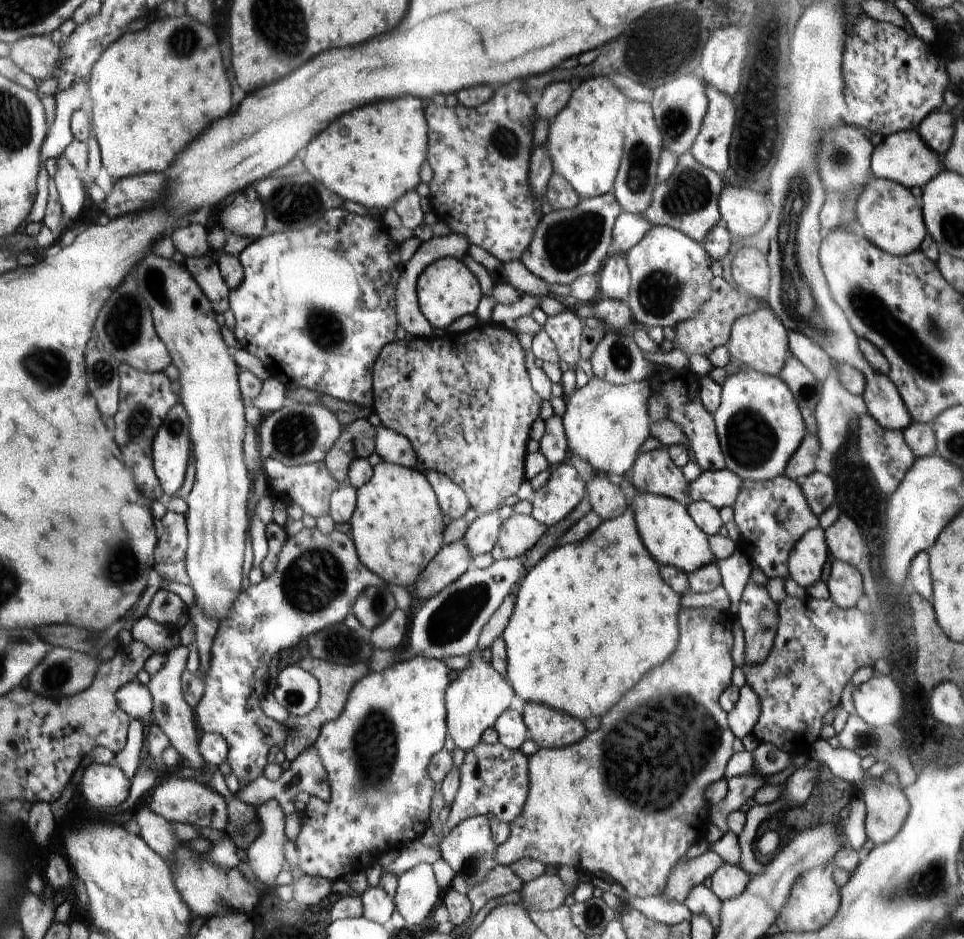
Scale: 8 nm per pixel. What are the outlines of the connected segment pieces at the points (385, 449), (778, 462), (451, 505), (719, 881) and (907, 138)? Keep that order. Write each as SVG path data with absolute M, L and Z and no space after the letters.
M388 427L377 428L375 446L377 454L387 463L418 470L418 455L412 443Z
M731 368L721 387L721 405L713 417L726 468L742 481L776 479L807 433L793 393L782 379L754 369L740 372Z
M426 469L424 475L433 485L434 492L437 492L437 500L448 518L460 518L471 507L464 489L450 480L448 475L430 469Z
M725 862L711 874L711 889L721 901L726 901L739 897L746 890L750 879L742 867Z
M916 128L889 134L873 151L872 176L896 181L906 188L919 186L922 189L930 179L937 177L944 170L946 168L939 154L922 140Z

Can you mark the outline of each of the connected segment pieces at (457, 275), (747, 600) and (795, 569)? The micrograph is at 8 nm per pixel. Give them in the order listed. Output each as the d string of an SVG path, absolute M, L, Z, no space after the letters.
M440 257L421 273L416 285L417 301L433 328L443 328L448 333L451 324L460 317L475 314L482 300L478 279L457 258Z
M751 577L749 578L740 600L736 618L741 622L745 636L743 664L759 665L764 663L773 650L773 644L776 642L777 626L780 623L780 611L777 604L770 599L765 585L756 585Z
M818 526L806 533L796 544L789 559L789 573L794 582L805 590L820 580L824 564L828 560L825 530Z

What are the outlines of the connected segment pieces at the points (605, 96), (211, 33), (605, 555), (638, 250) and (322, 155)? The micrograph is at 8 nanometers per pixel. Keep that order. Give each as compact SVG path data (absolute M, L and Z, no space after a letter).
M610 77L581 82L570 100L550 122L547 142L553 172L563 176L581 197L595 197L612 191L624 156L628 96Z
M185 14L182 17L155 19L137 33L126 33L94 65L89 82L93 100L89 109L93 128L101 144L105 168L113 181L146 173L168 173L174 160L203 135L216 120L230 116L232 92L224 66L220 36L214 28Z
M630 475L618 480L617 483L627 501L627 509L616 519L602 521L597 530L586 540L576 544L558 545L555 549L550 550L538 564L528 570L519 582L518 590L515 592L513 613L502 634L507 650L505 679L513 685L518 696L526 703L543 704L578 720L586 720L590 716L604 716L622 698L622 694L626 694L638 682L638 678L642 678L654 666L662 664L674 652L680 636L680 626L677 624L680 595L674 592L661 577L660 565L649 549L645 547L632 512L631 501L638 490L631 481Z
M651 225L648 234L626 253L630 273L632 273L631 290L628 305L636 325L644 328L676 328L687 320L696 319L702 306L713 294L712 270L704 248L682 231L664 225Z
M406 96L402 100L372 104L366 108L354 108L350 112L352 116L342 116L338 124L330 124L310 148L304 148L301 154L306 170L318 178L330 192L344 196L344 200L352 200L363 204L372 210L369 216L382 221L382 217L388 208L394 208L398 201L402 200L407 193L418 186L420 178L420 166L426 158L426 150L429 150L429 126L424 120L424 108L422 100Z

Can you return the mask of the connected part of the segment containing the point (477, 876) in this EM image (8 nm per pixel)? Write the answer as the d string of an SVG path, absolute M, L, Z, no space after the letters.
M487 815L470 817L456 825L447 835L440 836L438 840L441 857L471 888L484 882L487 874L498 865L495 859L497 844L491 833L490 819Z

